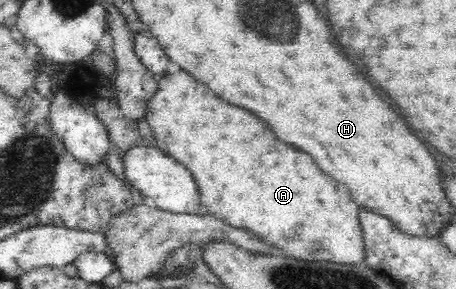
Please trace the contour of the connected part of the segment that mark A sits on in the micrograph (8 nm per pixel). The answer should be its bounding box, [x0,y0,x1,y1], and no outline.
[145,70,365,265]

